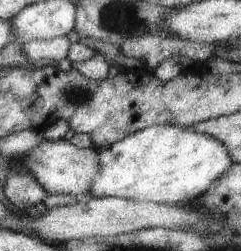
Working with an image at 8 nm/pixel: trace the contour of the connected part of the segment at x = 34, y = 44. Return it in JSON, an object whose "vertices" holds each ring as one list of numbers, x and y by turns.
{"vertices":[[66,35,34,40,23,44,27,59,38,64,56,64,67,57,71,43]]}

